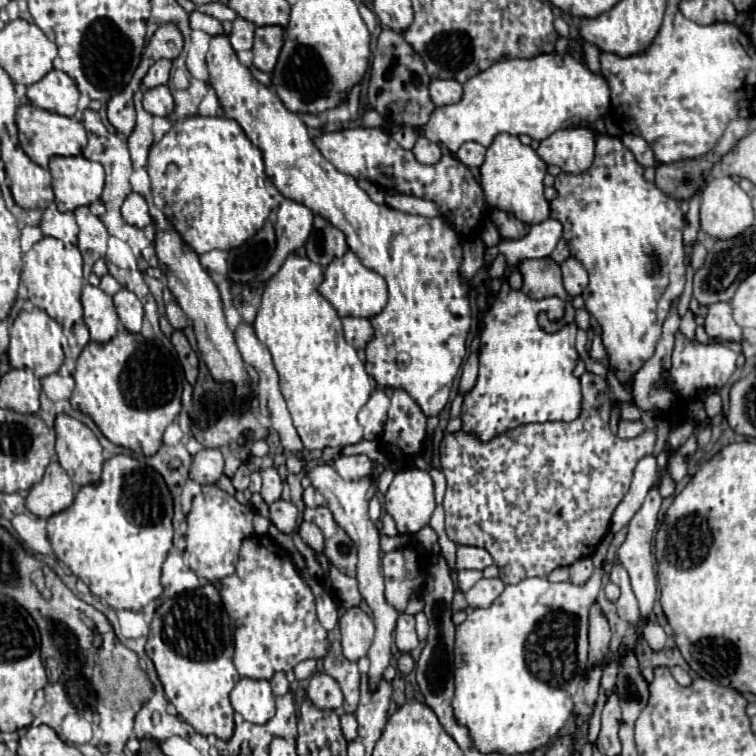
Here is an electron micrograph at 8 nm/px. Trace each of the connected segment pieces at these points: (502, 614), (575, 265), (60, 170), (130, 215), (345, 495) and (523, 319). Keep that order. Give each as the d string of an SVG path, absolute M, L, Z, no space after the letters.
M604 565L594 569L592 577L584 585L574 585L570 581L564 583L550 583L546 577L534 577L534 579L524 579L516 585L508 585L502 595L488 607L488 609L474 609L468 613L466 621L456 627L456 645L454 645L454 683L456 683L456 695L452 701L454 707L454 717L458 723L466 725L470 729L472 741L482 753L502 753L502 755L518 755L518 753L532 753L540 747L546 747L558 731L564 727L572 713L572 697L578 691L578 685L582 683L588 667L588 611L596 603L598 591L602 587L604 579Z
M568 257L562 263L562 275L564 275L564 287L572 297L580 295L584 291L584 287L588 285L588 273L582 267L582 263L574 257Z
M82 155L76 157L52 157L48 165L52 173L52 189L56 195L56 205L60 211L74 211L82 205L92 205L102 195L104 187L104 167L96 161L90 161Z
M130 193L122 205L122 217L126 223L134 225L134 227L146 227L152 223L152 217L148 213L148 205L146 199L142 195Z
M328 463L316 465L314 469L310 469L308 473L312 485L324 495L326 505L330 507L336 523L354 539L356 547L358 547L358 571L356 571L356 579L358 579L358 587L360 587L360 595L366 599L368 607L374 613L374 625L376 625L376 635L372 641L372 647L368 651L370 657L370 687L378 685L378 679L382 679L384 669L390 665L390 645L392 645L392 631L396 627L396 619L398 619L398 611L394 611L394 607L390 607L386 603L384 597L384 583L382 583L382 573L380 573L380 533L376 529L376 525L370 521L368 517L368 499L366 499L366 491L370 487L368 479L360 479L360 481L344 481L334 467L330 467Z
M504 279L502 289L488 313L484 315L480 333L480 373L478 383L464 397L462 429L490 441L494 435L510 431L526 423L574 421L580 415L580 381L572 375L578 351L574 347L578 327L566 325L554 335L546 335L538 327L536 303L522 291L510 289Z

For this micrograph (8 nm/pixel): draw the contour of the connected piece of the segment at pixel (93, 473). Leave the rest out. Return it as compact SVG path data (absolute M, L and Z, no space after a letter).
M70 415L56 417L56 455L70 479L82 487L96 483L102 473L102 445L92 429Z

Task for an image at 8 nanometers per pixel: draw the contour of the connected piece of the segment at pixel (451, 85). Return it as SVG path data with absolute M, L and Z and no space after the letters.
M436 79L430 83L430 97L434 101L436 107L442 107L442 105L452 105L452 103L458 103L462 99L462 85L454 79Z

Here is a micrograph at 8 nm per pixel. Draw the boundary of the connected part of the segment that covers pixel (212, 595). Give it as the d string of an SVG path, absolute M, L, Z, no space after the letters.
M206 583L166 599L152 619L146 655L152 659L166 697L178 709L180 719L192 725L200 735L216 735L228 741L234 733L234 709L228 695L240 675L232 663L234 631L224 605L220 619L218 589Z

